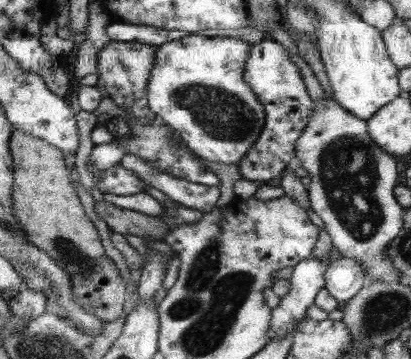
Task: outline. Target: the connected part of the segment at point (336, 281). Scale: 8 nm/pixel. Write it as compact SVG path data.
M350 258L336 259L324 273L325 285L337 302L347 303L366 283L363 266Z

